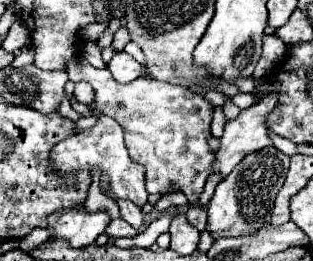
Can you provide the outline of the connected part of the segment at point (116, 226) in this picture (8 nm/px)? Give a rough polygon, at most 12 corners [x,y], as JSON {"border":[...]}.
{"border":[[122,218],[112,219],[105,232],[112,238],[136,236],[138,231]]}

